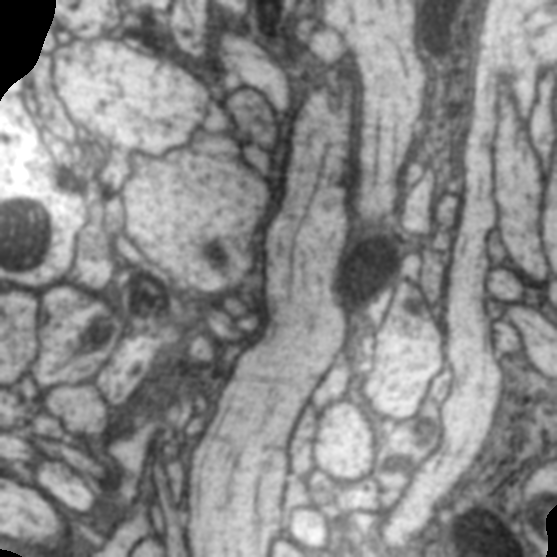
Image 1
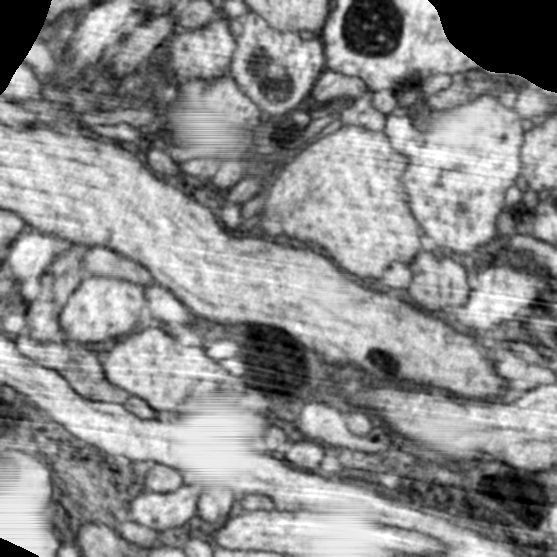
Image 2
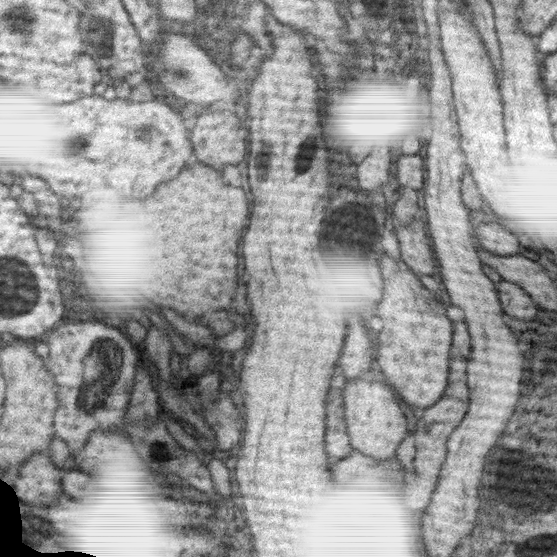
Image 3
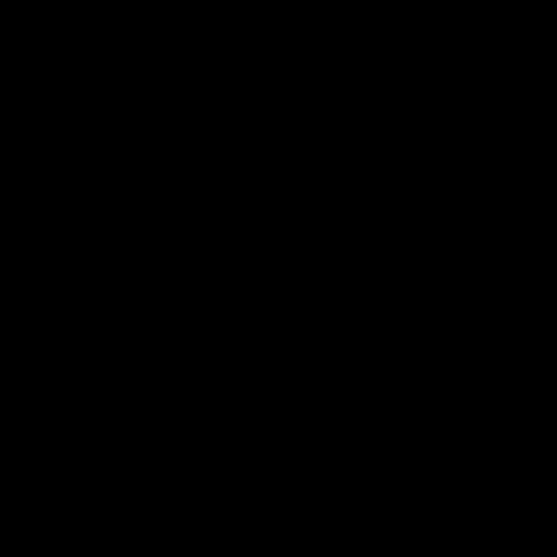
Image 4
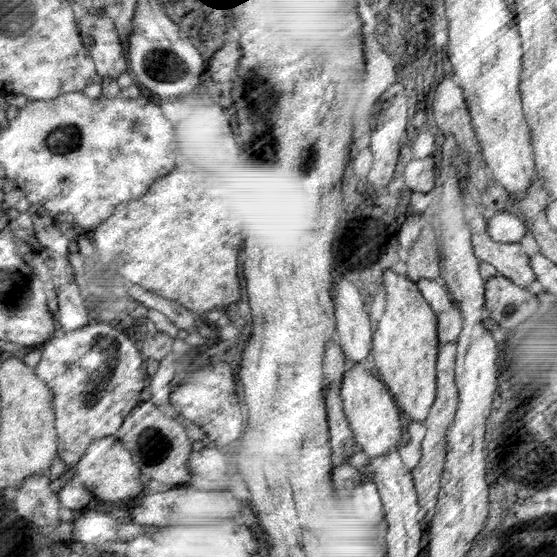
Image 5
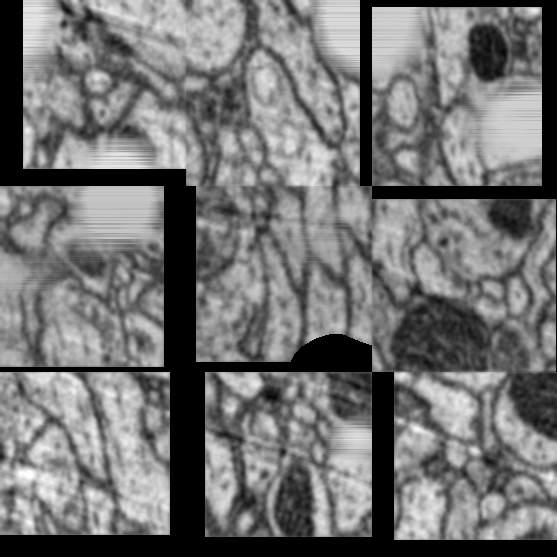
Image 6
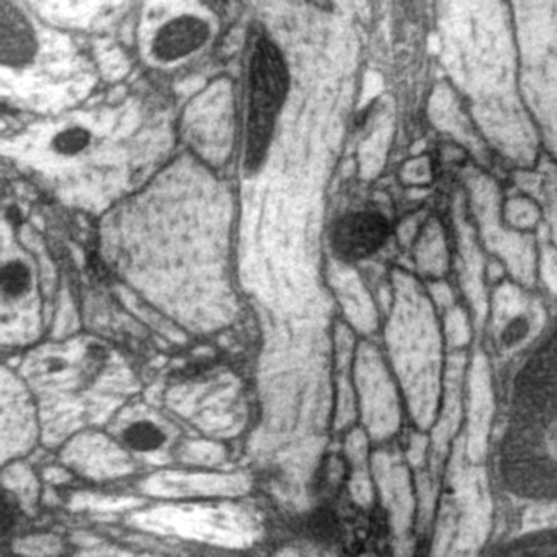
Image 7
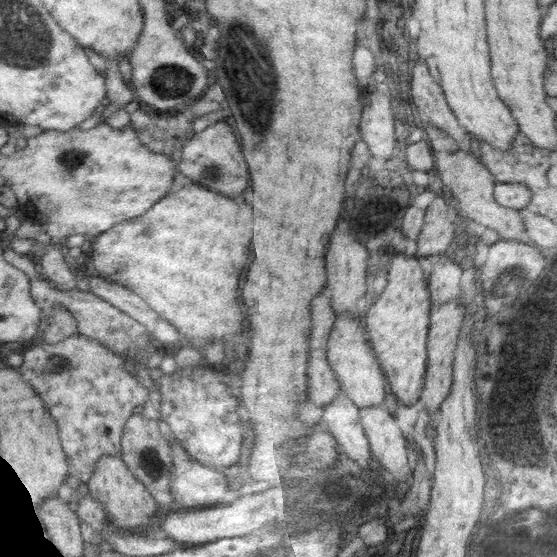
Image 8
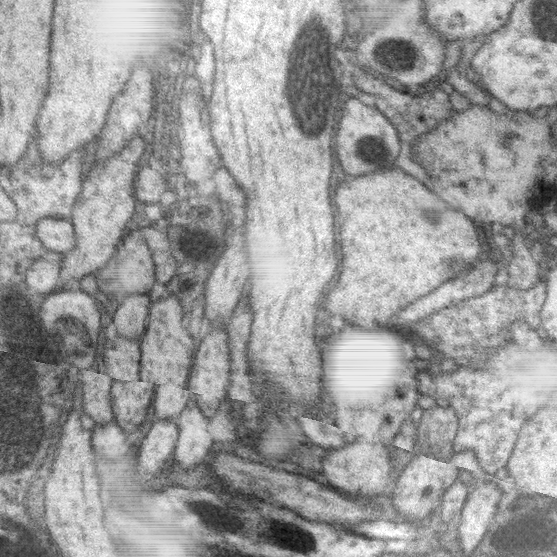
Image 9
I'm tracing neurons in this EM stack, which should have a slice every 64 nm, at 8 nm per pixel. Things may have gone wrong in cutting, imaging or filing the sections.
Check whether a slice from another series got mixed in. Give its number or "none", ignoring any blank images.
6

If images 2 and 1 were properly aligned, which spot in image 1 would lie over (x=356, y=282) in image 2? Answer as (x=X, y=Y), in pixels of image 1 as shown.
(x=277, y=201)

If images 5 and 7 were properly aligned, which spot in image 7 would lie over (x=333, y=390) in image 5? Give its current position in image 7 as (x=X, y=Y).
(x=346, y=377)

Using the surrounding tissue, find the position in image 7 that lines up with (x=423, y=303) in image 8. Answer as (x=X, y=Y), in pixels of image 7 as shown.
(x=434, y=335)

